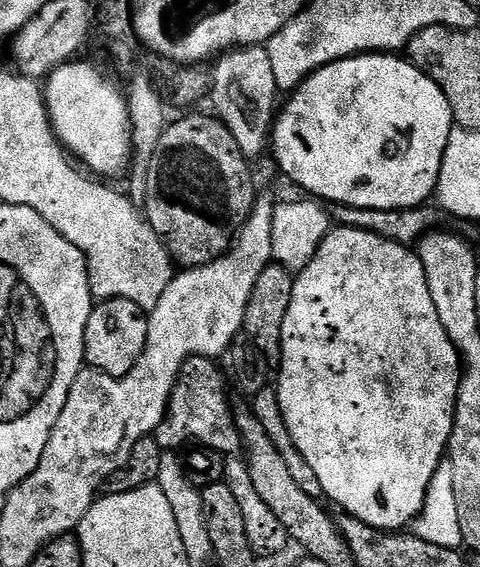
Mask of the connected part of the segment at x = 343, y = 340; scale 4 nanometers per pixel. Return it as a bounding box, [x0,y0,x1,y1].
[274,227,462,531]

